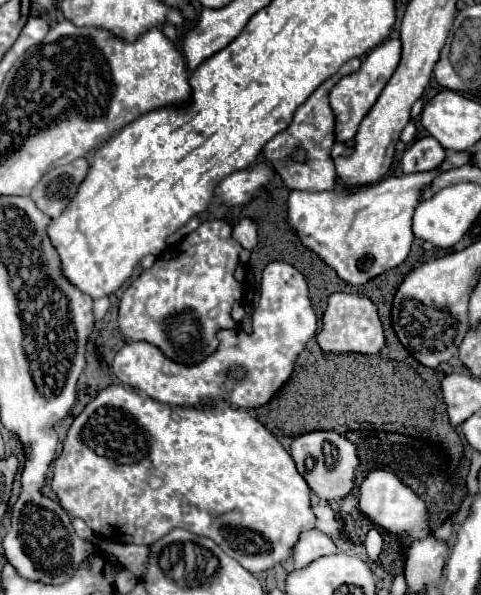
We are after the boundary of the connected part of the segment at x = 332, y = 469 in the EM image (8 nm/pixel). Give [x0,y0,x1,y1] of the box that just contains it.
[291,431,359,499]

